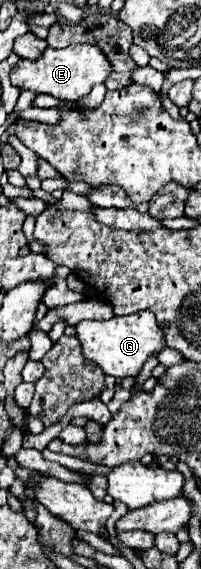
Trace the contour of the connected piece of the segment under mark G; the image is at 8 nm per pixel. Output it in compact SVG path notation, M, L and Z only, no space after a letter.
M136 312L128 316L112 316L110 320L82 320L76 324L76 338L82 344L82 354L114 378L138 376L142 364L158 354L164 344L164 332L158 328L152 312Z

